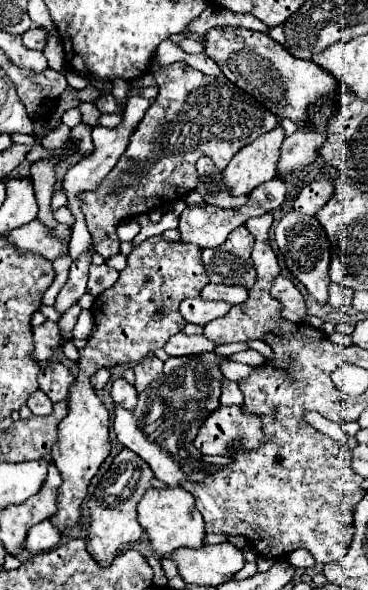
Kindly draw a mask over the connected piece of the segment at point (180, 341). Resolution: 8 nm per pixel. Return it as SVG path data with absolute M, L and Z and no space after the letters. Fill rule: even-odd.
M177 333L177 335L173 335L167 341L167 345L163 349L171 357L181 357L181 355L197 355L197 353L213 351L215 349L215 343L209 341L205 335L185 335L185 333Z

